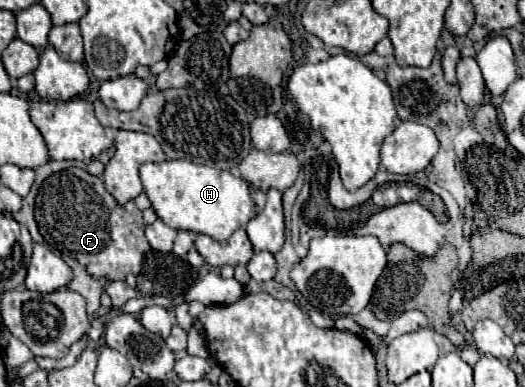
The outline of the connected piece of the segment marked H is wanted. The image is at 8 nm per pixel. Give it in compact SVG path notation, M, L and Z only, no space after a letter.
M168 159L162 163L144 163L140 167L140 181L156 215L172 229L186 229L204 233L216 241L226 241L256 215L248 183L234 177L230 171Z

